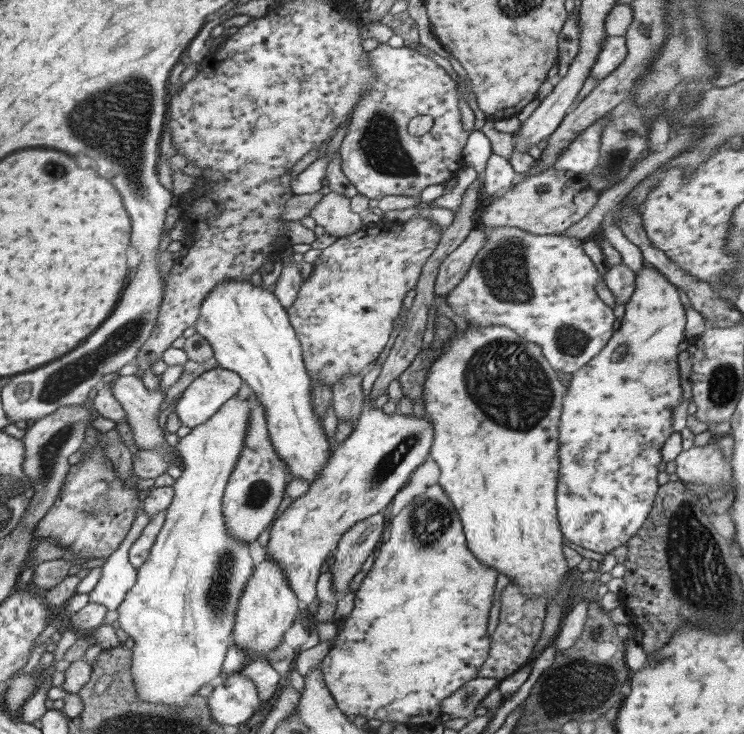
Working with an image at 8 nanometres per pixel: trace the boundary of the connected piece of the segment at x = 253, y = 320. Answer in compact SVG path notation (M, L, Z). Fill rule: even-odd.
M226 282L206 295L201 304L200 316L195 328L209 343L218 366L235 372L242 378L245 389L254 393L265 410L267 429L271 443L283 463L286 463L293 478L308 480L310 485L319 477L329 463L330 442L322 423L314 413L312 403L312 378L306 370L297 331L290 325L288 312L272 290L254 286L251 282Z

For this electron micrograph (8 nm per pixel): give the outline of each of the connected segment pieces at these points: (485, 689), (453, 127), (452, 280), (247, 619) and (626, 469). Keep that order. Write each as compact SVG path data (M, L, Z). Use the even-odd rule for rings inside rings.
M476 678L463 684L456 692L442 699L441 712L452 715L452 718L474 718L475 710L481 700L488 696L499 684L499 678Z
M382 43L366 54L375 70L375 82L363 92L363 99L353 110L338 152L341 169L347 179L362 196L380 200L385 196L419 197L427 186L445 184L452 177L458 176L464 164L463 148L470 133L462 127L458 91L452 77L429 56L419 54L408 45L391 48L388 43ZM420 114L432 116L434 126L423 136L414 137L408 133L408 121Z
M474 227L466 240L450 255L446 256L438 268L434 295L446 297L456 289L458 283L466 277L478 251L484 248L484 242L487 242L486 230L483 227Z
M266 557L255 567L251 579L246 583L238 603L233 628L235 645L247 652L249 658L249 661L238 671L255 684L262 704L274 696L278 684L281 683L281 676L270 664L268 654L282 642L284 633L294 625L294 622L304 616L304 607L290 588L281 566L276 564L275 560Z
M643 267L638 276L633 275L633 289L630 300L625 303L626 314L620 321L618 329L614 331L613 337L608 344L584 367L572 375L571 381L567 384L566 397L564 397L563 409L559 424L559 461L556 504L557 519L562 534L565 538L582 548L599 552L600 554L611 553L612 550L622 546L642 528L645 520L650 514L654 499L659 491L656 481L658 476L658 464L662 462L660 451L666 439L673 433L672 413L682 402L683 389L680 379L680 369L678 366L678 344L683 339L684 327L686 326L685 308L680 301L680 295L676 291L676 286L668 281L666 276L662 276L656 268Z

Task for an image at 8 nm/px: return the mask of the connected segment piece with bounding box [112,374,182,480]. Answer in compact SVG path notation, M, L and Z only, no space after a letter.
M135 374L122 377L119 376L119 378L114 381L114 384L112 384L112 395L116 397L116 400L120 402L123 409L127 412L127 420L133 428L138 448L152 450L156 447L160 447L161 449L166 447L167 451L171 452L171 454L169 454L171 465L167 468L167 472L173 479L178 480L182 472L178 454L174 453L176 450L172 449L167 440L163 437L160 426L158 425L158 420L156 420L158 408L160 408L164 397L166 397L166 392L167 391L161 392L161 386L158 386L156 390L146 390L142 380L138 379Z

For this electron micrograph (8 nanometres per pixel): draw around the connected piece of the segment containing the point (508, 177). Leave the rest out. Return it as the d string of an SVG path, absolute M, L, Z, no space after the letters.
M492 153L484 172L482 197L499 195L512 184L515 170L504 157Z

